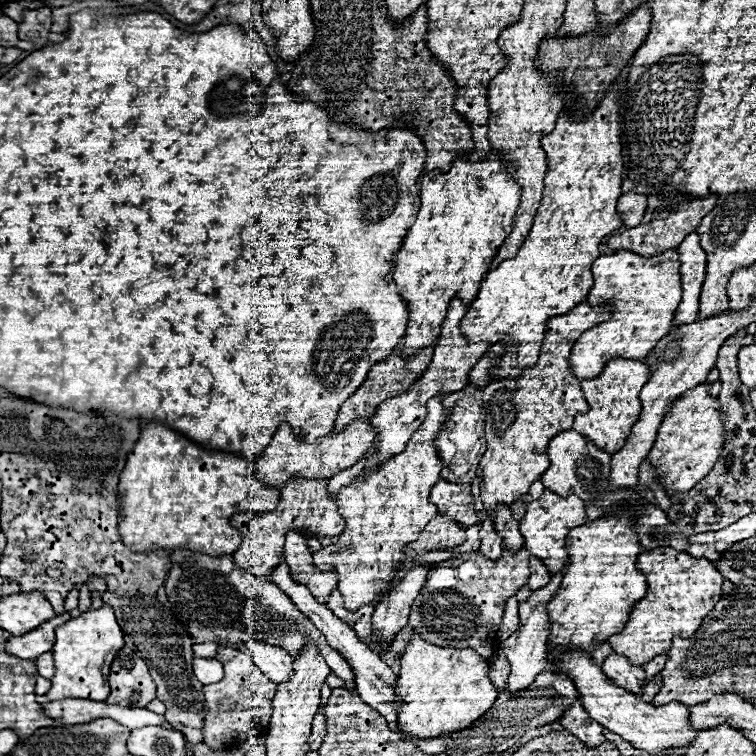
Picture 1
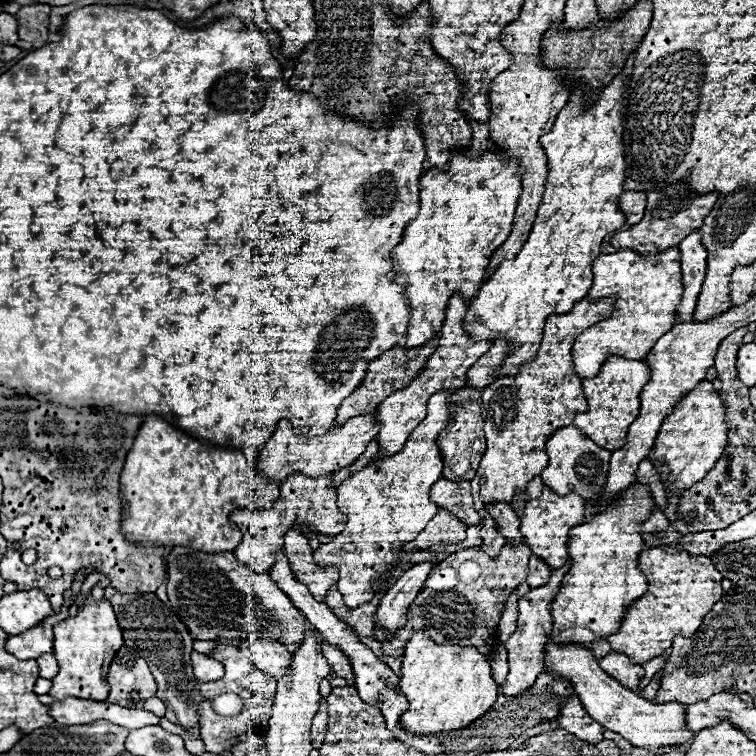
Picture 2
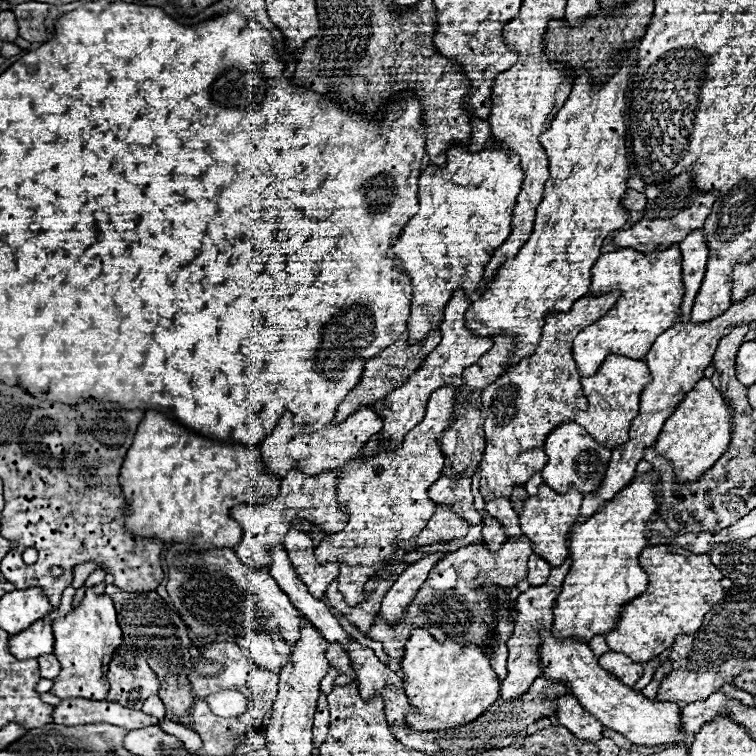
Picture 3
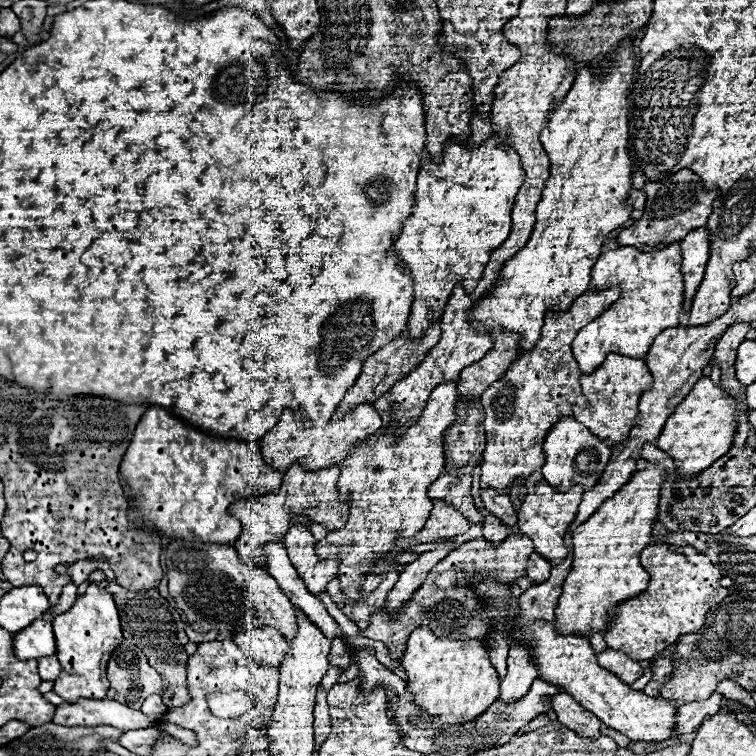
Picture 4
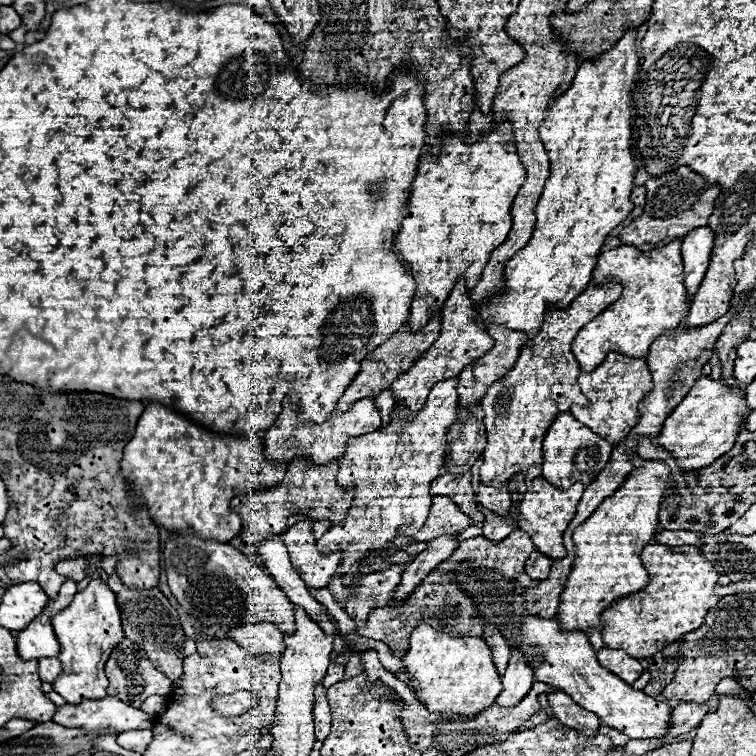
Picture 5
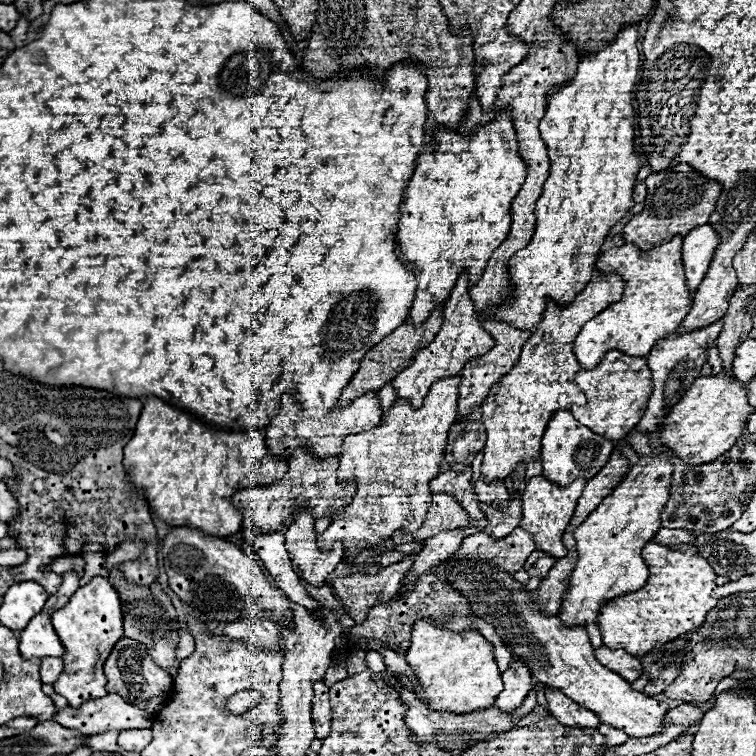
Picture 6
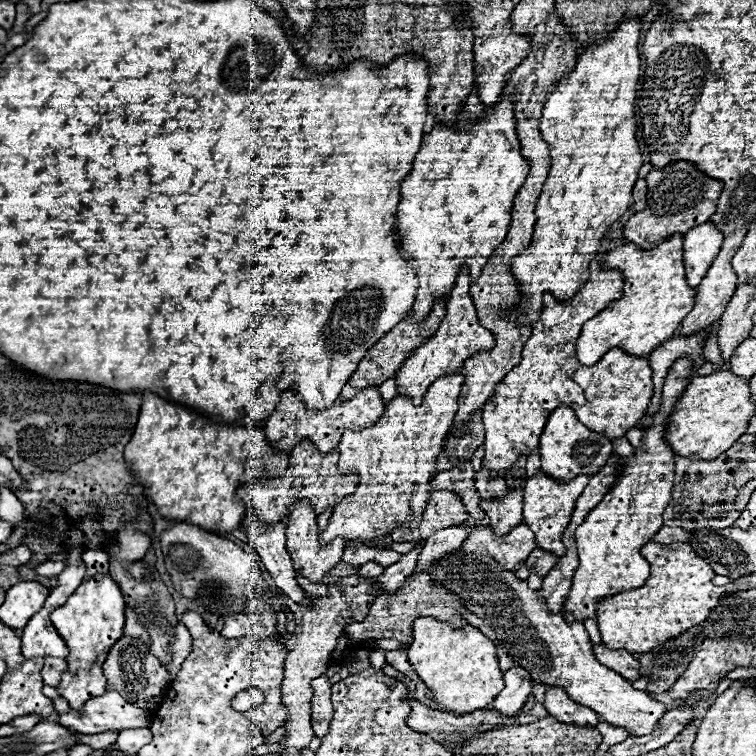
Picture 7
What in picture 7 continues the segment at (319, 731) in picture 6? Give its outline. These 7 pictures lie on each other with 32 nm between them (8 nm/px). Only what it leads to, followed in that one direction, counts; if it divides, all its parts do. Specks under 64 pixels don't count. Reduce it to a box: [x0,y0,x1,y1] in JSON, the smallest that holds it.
[312,676,332,738]

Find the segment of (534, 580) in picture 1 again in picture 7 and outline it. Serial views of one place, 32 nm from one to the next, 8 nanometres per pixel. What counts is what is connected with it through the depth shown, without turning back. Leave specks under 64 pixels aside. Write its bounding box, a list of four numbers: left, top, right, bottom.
[526,548,558,576]

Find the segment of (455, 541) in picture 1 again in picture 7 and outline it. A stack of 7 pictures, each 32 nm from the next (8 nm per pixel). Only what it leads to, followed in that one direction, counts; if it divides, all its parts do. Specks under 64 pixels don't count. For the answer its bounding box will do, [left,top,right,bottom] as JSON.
[390,490,470,542]

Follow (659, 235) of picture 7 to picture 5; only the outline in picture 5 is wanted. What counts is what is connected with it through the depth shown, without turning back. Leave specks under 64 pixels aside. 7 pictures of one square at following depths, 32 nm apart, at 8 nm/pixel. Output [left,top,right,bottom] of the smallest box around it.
[620,166,720,252]

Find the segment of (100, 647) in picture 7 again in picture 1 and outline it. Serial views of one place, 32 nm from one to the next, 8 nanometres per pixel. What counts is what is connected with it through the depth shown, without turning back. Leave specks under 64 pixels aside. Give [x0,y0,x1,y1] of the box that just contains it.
[46,606,124,702]

